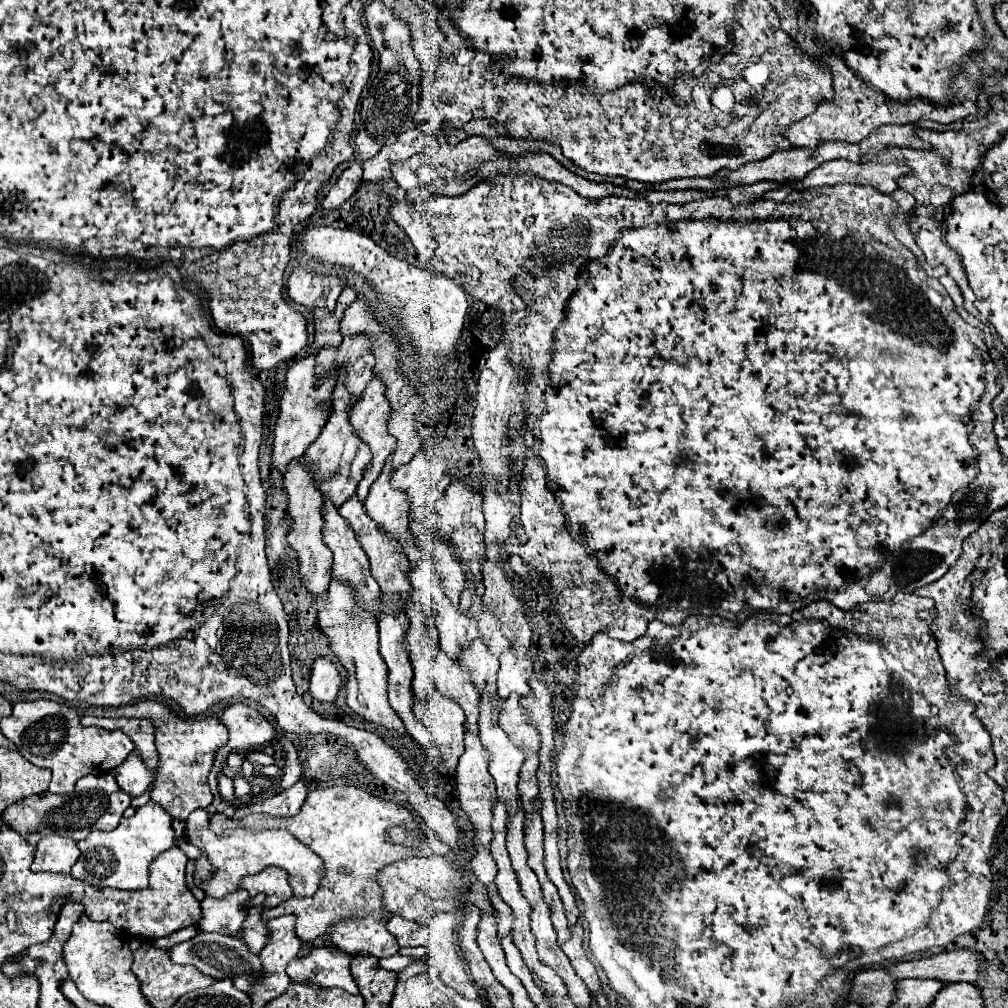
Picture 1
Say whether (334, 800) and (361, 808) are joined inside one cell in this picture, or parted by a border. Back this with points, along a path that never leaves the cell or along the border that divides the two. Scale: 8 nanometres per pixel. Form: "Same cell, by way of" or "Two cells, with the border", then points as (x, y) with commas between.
Same cell, by way of (343, 808)

